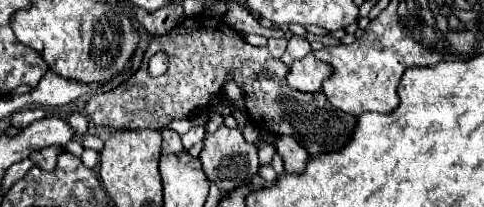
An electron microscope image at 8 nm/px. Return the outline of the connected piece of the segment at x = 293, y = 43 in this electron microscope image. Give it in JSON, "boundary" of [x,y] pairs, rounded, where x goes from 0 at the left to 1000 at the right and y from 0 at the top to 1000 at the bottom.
{"boundary":[[[603,179],[595,198],[595,237],[591,256],[612,295],[612,285],[624,285],[628,266],[640,256],[640,208],[628,188],[628,179]]]}

